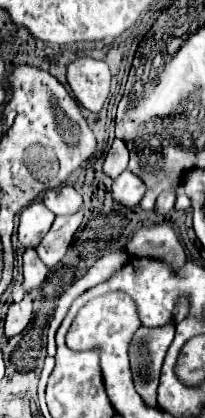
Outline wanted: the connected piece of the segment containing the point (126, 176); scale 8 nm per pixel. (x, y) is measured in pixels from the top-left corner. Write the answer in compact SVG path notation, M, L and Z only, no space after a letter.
M124 171L114 183L112 183L112 199L114 203L122 205L122 207L134 207L140 203L140 199L144 197L146 193L146 187L144 183L140 183L140 179L130 173L130 171Z

